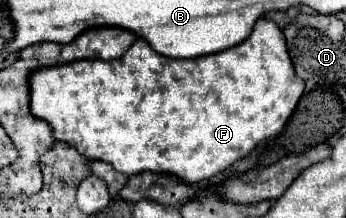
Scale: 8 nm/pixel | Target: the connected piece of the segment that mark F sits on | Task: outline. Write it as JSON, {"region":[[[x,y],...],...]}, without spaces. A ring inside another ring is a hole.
{"region":[[[262,17],[262,19],[256,21],[252,35],[246,41],[242,41],[240,45],[234,45],[230,49],[224,49],[224,51],[218,51],[218,53],[212,53],[212,55],[204,55],[204,57],[198,57],[198,59],[170,59],[170,57],[162,57],[144,39],[136,39],[134,45],[122,57],[112,59],[112,61],[82,59],[82,61],[74,61],[74,63],[66,63],[66,65],[56,65],[56,67],[42,67],[30,79],[30,111],[36,117],[40,117],[40,119],[44,119],[44,121],[48,121],[52,125],[54,137],[58,141],[70,143],[86,159],[106,161],[106,163],[114,165],[114,169],[124,173],[124,175],[134,175],[134,173],[142,173],[142,171],[174,173],[182,181],[198,185],[202,181],[208,181],[214,175],[224,173],[238,159],[242,159],[250,151],[254,151],[258,143],[276,137],[282,131],[282,127],[286,125],[286,121],[292,115],[292,111],[296,109],[300,97],[304,95],[304,89],[306,89],[306,83],[294,71],[294,65],[292,65],[292,59],[290,59],[290,53],[288,53],[282,29],[274,21],[268,21],[268,19]]]}

